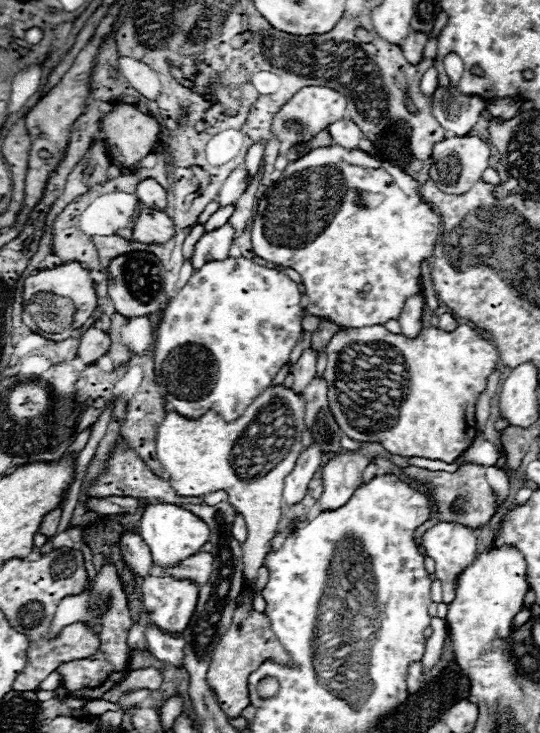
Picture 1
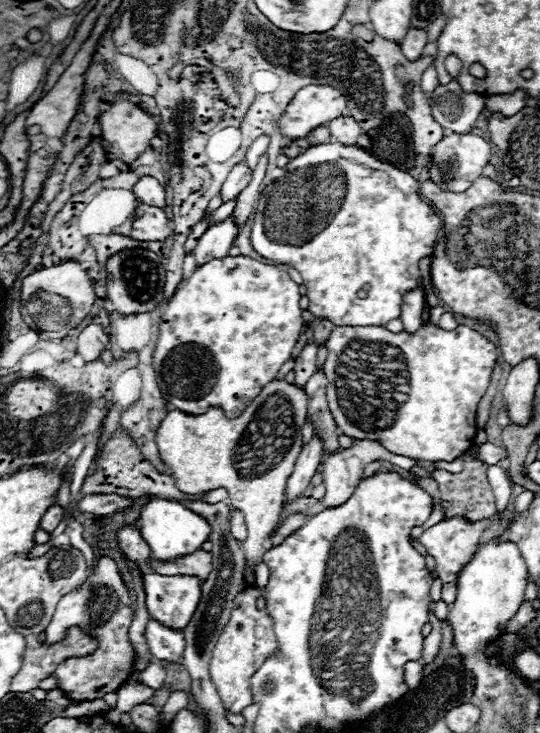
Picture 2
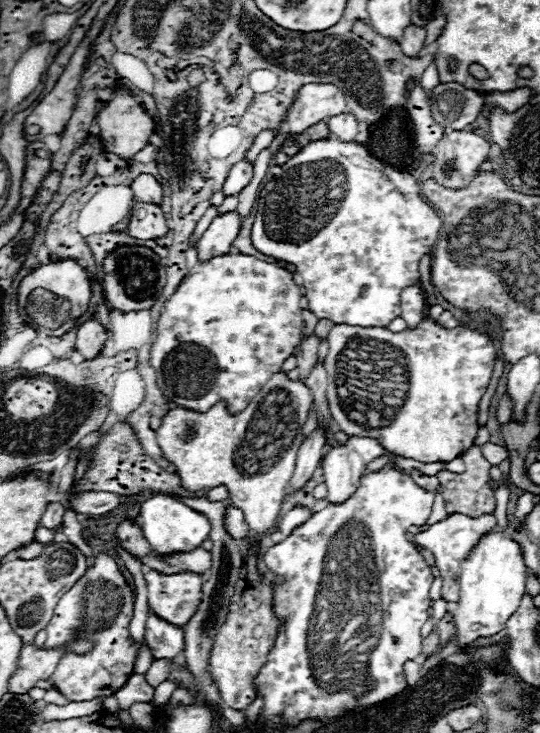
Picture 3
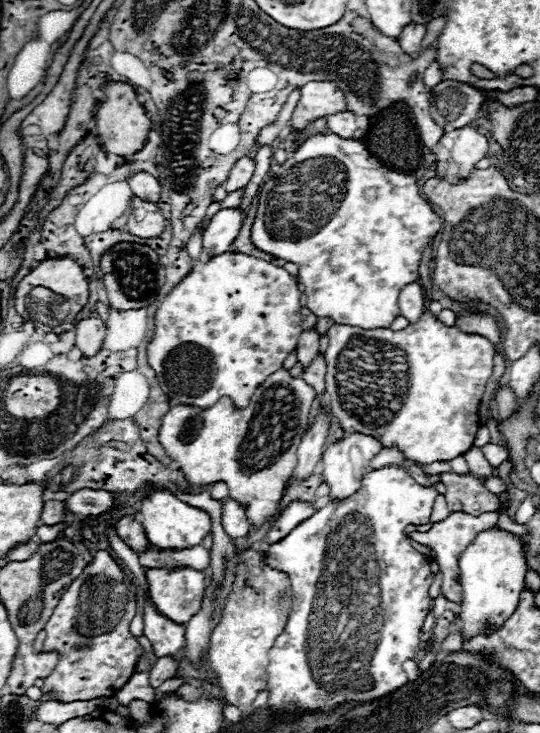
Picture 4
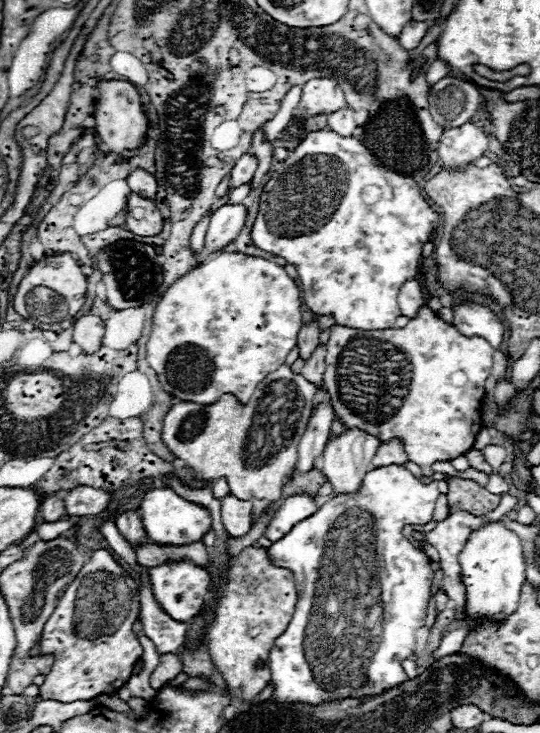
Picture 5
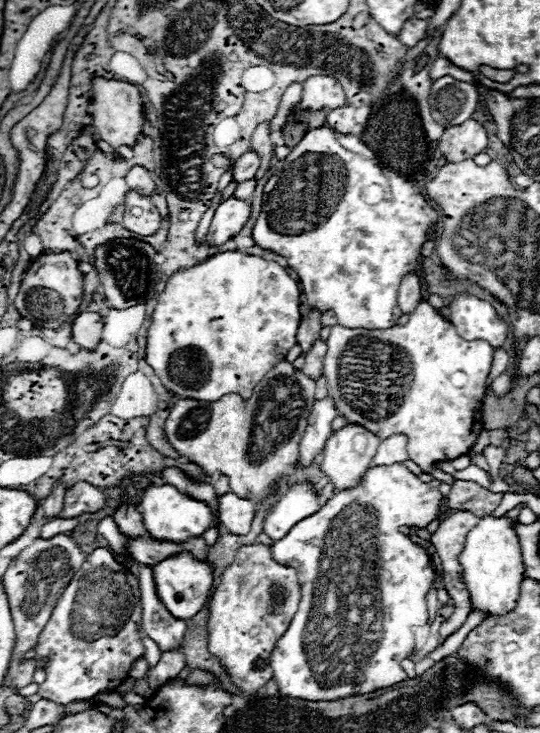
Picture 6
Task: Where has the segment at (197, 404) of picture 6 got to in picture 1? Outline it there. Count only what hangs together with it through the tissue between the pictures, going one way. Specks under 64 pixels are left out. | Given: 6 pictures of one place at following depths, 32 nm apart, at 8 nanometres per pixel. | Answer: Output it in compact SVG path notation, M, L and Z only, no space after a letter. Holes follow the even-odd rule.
M268 386L240 418L226 422L218 412L208 412L198 420L180 416L178 412L168 412L156 434L158 460L164 466L172 488L182 496L204 496L216 490L226 490L228 502L244 516L248 526L248 538L242 542L244 552L244 588L256 590L258 568L264 564L264 556L272 550L270 540L274 538L282 514L282 490L284 480L292 472L300 452L302 452L302 430L304 426L304 396L296 394L292 388Z

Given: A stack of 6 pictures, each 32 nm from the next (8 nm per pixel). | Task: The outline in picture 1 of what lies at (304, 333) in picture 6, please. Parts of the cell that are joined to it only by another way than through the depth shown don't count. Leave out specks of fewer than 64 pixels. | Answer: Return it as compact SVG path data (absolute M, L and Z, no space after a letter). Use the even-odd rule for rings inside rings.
M306 348L292 368L294 392L302 392L306 388L306 384L314 378L314 374L316 374L316 352L312 348Z

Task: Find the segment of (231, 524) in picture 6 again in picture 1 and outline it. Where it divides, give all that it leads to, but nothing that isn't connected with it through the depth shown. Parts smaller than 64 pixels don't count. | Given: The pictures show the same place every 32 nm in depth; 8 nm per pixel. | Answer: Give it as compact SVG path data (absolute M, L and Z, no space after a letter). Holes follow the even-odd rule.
M238 512L238 514L236 514L236 520L232 522L232 536L234 536L238 542L244 542L244 540L246 540L246 534L248 534L246 522L244 522L242 514Z

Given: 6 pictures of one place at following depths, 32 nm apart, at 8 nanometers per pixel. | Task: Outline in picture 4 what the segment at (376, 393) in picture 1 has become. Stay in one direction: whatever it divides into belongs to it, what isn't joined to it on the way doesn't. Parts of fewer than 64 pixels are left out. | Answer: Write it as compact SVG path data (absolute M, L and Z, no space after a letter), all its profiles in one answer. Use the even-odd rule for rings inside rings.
M424 310L420 320L416 320L414 324L408 324L404 330L390 330L390 328L376 328L376 330L362 330L362 328L352 328L352 326L342 326L342 324L334 324L328 330L328 350L326 350L326 394L328 394L328 404L332 410L332 416L336 418L336 422L346 430L346 432L362 432L366 436L374 436L376 440L380 440L384 446L398 446L404 456L412 462L418 464L432 464L432 462L448 462L456 456L462 456L464 452L468 452L474 446L474 438L480 424L480 416L478 416L478 406L484 394L484 386L492 374L492 358L496 354L496 348L478 334L464 334L460 328L456 326L446 326L442 324L438 318L432 316L430 310Z

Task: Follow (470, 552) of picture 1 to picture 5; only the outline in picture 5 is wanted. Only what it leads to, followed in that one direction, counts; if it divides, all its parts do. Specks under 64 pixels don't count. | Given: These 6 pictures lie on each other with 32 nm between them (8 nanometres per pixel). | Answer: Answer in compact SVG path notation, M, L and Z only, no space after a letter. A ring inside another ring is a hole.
M460 510L460 512L452 512L446 520L438 522L438 526L424 536L424 540L430 542L430 544L438 550L440 568L442 568L442 572L444 572L442 590L444 590L446 596L456 604L456 614L454 614L454 618L452 618L452 624L450 624L448 628L444 628L444 632L450 632L450 630L458 628L458 624L464 620L464 612L466 612L466 610L464 610L464 608L466 608L466 590L464 590L464 584L462 584L462 578L460 578L462 568L460 568L460 564L458 564L458 554L464 550L470 532L472 532L474 528L478 528L484 520L486 520L486 516L472 516L470 512L462 512L462 510Z

